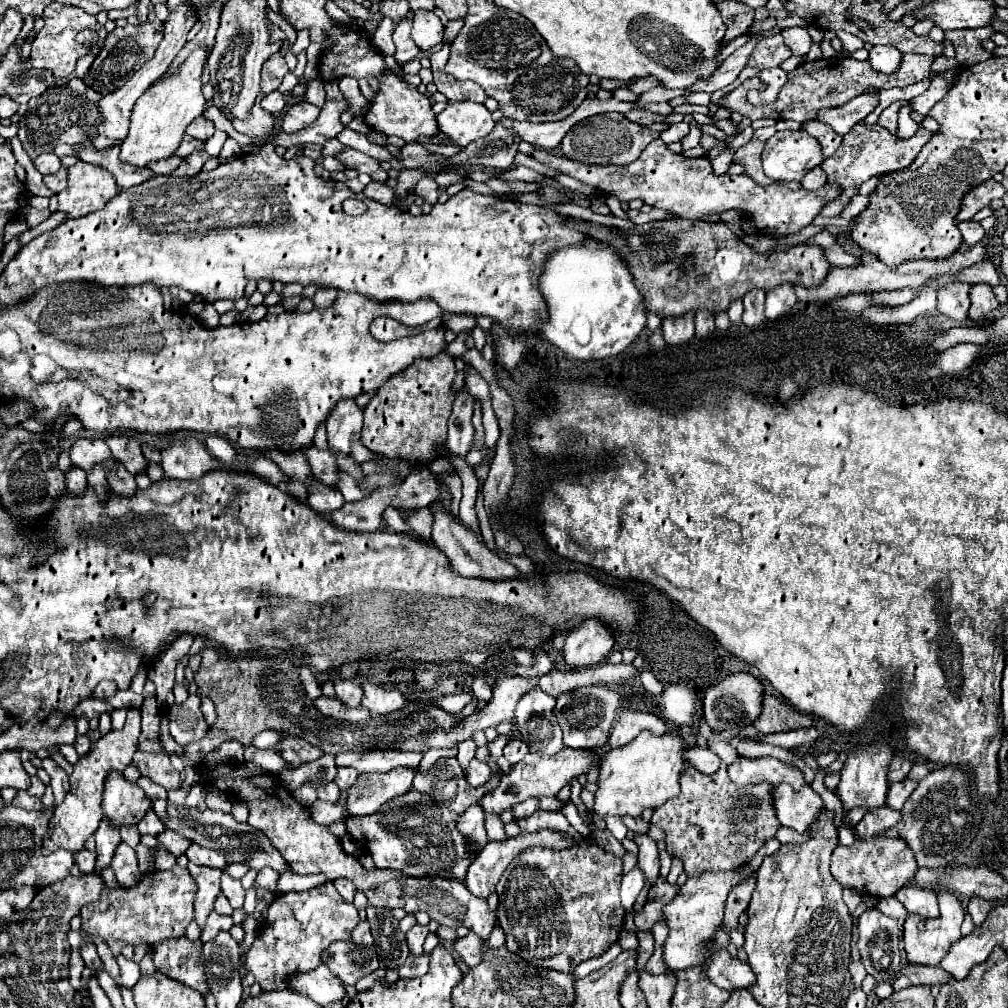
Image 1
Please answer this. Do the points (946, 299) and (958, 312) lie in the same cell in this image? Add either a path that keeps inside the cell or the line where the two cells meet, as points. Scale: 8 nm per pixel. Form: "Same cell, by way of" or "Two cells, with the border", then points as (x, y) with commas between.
Same cell, by way of (955, 312)

